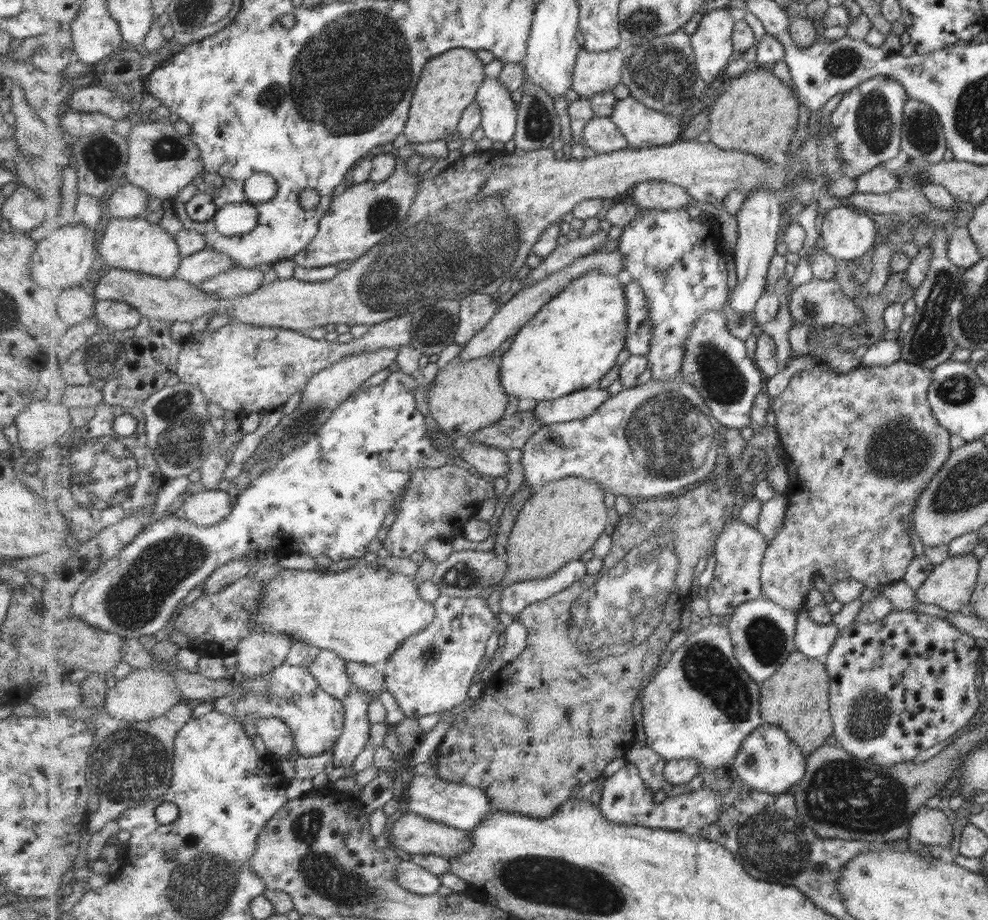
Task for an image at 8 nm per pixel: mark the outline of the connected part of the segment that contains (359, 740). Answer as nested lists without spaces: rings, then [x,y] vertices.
[[[355,686],[348,698],[344,698],[345,731],[333,750],[334,766],[340,765],[341,768],[351,769],[355,759],[368,746],[367,741],[370,741],[373,726],[367,714],[371,700],[371,693]]]

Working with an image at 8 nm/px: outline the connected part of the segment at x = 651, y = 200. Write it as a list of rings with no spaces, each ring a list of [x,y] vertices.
[[[647,181],[633,188],[628,197],[638,209],[675,209],[694,199],[683,186],[663,181]]]

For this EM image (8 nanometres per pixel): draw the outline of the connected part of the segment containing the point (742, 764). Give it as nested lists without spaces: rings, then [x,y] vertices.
[[[763,724],[757,730],[753,731],[751,736],[747,736],[745,744],[741,746],[739,754],[733,760],[732,766],[739,779],[747,784],[753,790],[765,792],[772,795],[787,793],[789,789],[801,783],[807,776],[807,755],[803,753],[803,749],[789,739],[788,733],[779,727],[769,724]]]

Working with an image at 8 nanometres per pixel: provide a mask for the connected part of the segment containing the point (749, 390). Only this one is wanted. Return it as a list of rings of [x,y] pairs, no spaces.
[[[705,312],[694,322],[686,340],[681,376],[698,389],[713,416],[725,427],[750,427],[752,408],[757,395],[764,389],[765,376],[748,355],[746,342],[728,329],[728,320],[723,312]]]

